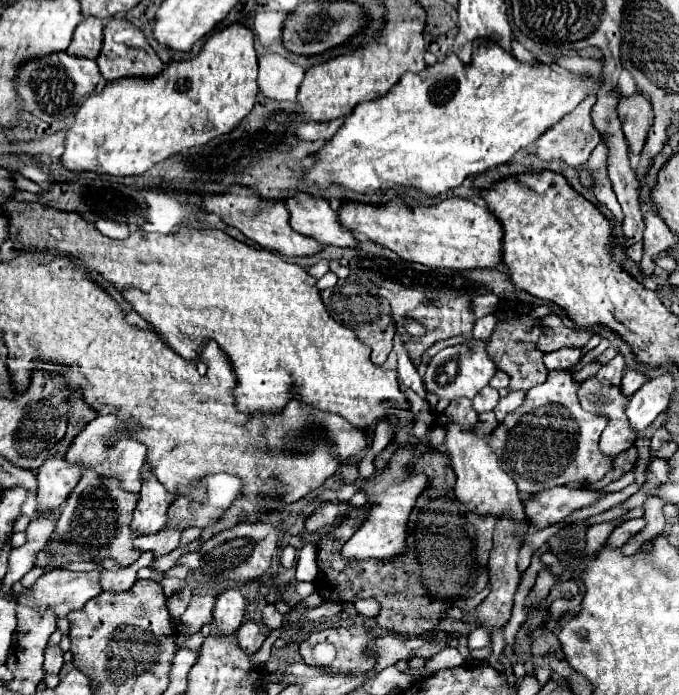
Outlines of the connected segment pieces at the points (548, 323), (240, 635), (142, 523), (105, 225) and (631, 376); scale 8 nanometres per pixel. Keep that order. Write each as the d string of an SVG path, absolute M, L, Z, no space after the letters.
M548 314L546 318L542 318L542 326L546 330L546 334L540 336L538 346L544 352L554 352L566 346L586 346L586 342L592 338L592 332L588 330L574 330L564 326L562 318L558 314Z
M244 620L240 624L240 628L236 630L236 638L238 638L240 648L246 650L248 654L254 654L256 650L260 650L262 642L266 640L266 636L260 632L258 624L252 622L252 620Z
M148 464L142 466L140 474L142 474L142 490L134 510L132 530L136 530L138 534L150 534L158 532L166 524L168 508L174 502L176 494L170 494L166 488L162 488L162 484L156 480Z
M102 218L100 222L96 222L96 228L108 236L108 238L128 238L130 230L128 230L128 224L122 224L122 222L112 222L108 218Z
M630 368L630 370L624 374L624 378L622 378L622 392L624 392L626 396L632 396L640 386L644 386L646 380L648 380L648 378L646 378L642 372L638 372L636 368Z

